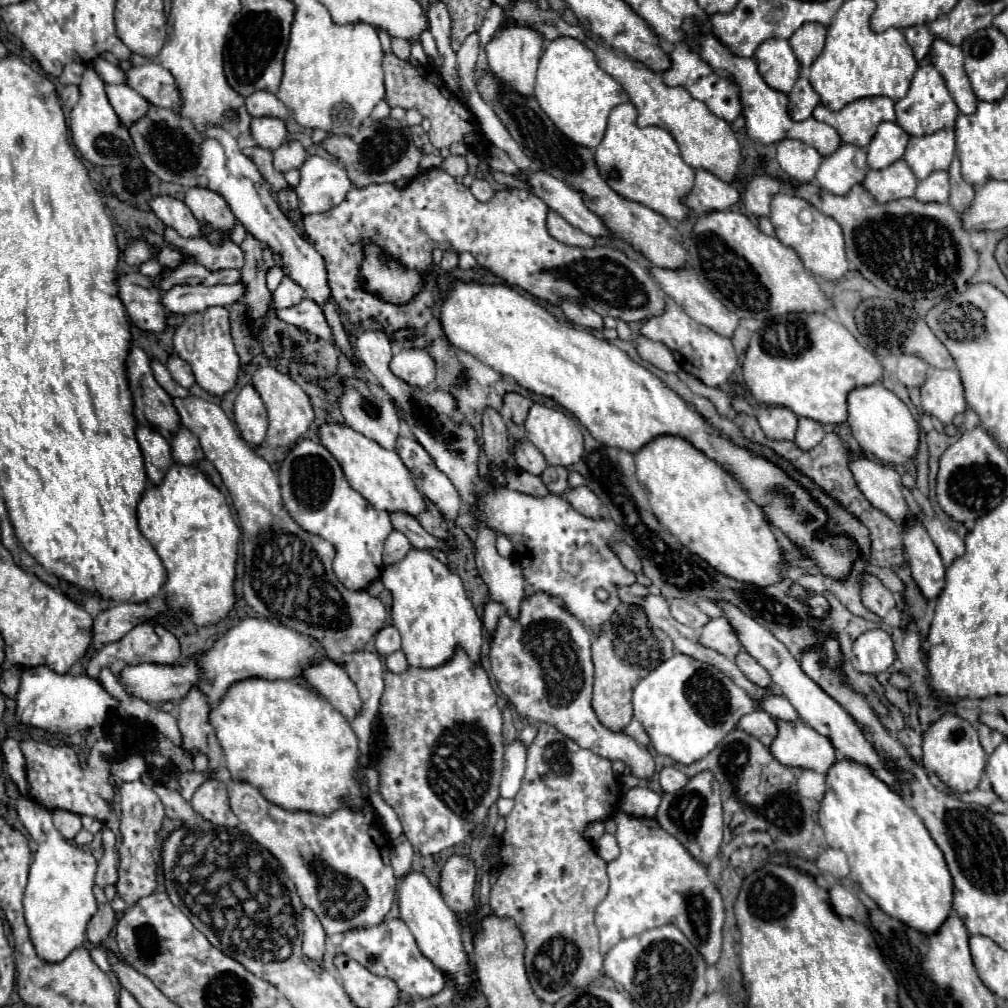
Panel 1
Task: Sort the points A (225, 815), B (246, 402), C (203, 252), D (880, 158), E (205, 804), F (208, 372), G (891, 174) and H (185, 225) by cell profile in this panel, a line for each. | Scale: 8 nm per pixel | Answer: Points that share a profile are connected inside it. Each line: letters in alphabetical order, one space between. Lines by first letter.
A E
B
C
D
F
G
H

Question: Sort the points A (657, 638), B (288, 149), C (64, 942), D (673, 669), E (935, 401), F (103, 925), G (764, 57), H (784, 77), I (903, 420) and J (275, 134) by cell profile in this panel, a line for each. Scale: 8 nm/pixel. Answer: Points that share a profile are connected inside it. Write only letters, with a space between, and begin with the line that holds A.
A
B
C
D
E
F
G H
I
J

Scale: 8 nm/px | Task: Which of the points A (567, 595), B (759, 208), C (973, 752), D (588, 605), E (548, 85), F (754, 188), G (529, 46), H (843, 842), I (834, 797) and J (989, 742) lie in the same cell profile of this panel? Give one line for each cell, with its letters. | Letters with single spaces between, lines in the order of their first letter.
A D
B F
C
E
G
H I
J

